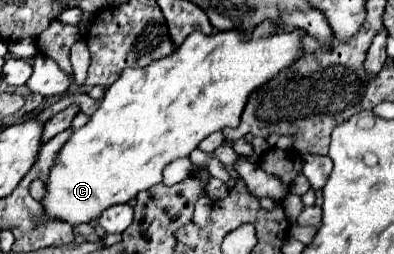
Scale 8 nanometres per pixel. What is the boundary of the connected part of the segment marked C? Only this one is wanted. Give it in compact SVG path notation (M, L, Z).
M262 21L256 25L250 39L246 39L244 31L236 29L216 31L214 35L196 31L178 49L174 49L172 55L154 61L144 69L124 69L118 81L106 89L106 97L96 113L82 129L76 129L60 149L58 161L52 167L46 183L48 195L42 201L46 215L50 219L64 219L72 225L90 223L92 219L100 217L104 209L118 203L128 203L140 191L160 183L164 167L174 159L188 157L210 133L240 125L250 93L272 81L276 73L288 69L288 65L294 65L294 61L304 55L302 37L306 33L302 29L284 31L276 27L278 33L266 37L264 33L268 33L268 25L272 23Z

